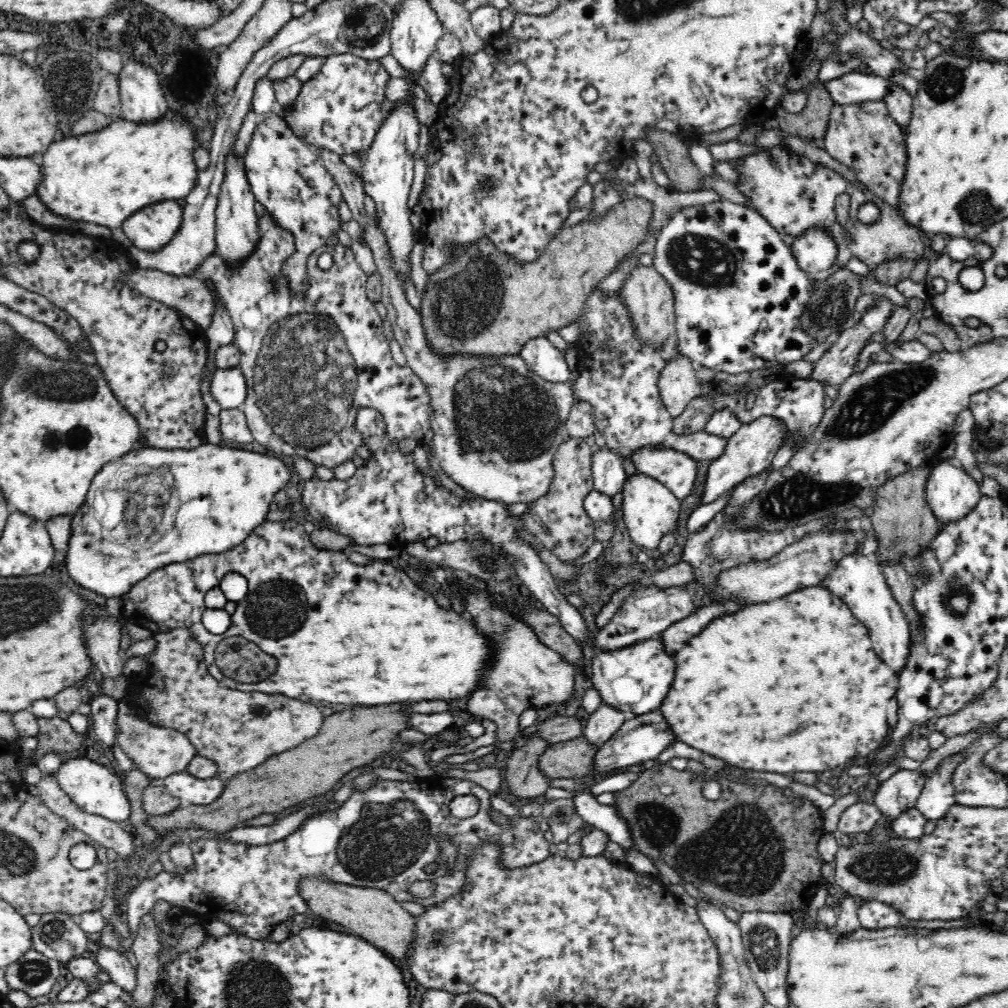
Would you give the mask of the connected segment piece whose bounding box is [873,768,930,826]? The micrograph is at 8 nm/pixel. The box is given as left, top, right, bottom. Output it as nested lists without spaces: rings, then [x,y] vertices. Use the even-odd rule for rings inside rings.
[[[898,769],[890,778],[878,785],[873,796],[875,805],[888,820],[888,826],[891,826],[896,816],[915,807],[917,798],[921,795],[930,776],[924,775],[924,772],[919,769]]]

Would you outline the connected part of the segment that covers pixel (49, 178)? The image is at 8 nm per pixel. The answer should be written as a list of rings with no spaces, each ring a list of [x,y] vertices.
[[[177,111],[152,122],[132,122],[114,118],[106,128],[82,136],[54,141],[42,153],[44,180],[36,195],[54,214],[70,220],[100,224],[112,231],[113,240],[129,246],[131,241],[123,232],[122,224],[128,216],[149,205],[185,198],[198,183],[198,166],[194,151],[198,147],[196,132],[182,114]]]

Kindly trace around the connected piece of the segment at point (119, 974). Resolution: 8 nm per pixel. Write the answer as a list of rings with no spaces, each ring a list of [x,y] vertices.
[[[98,940],[93,941],[96,953],[96,962],[102,970],[103,976],[114,981],[114,984],[121,986],[124,990],[132,992],[136,988],[136,973],[130,960],[126,956],[126,951],[102,945]]]

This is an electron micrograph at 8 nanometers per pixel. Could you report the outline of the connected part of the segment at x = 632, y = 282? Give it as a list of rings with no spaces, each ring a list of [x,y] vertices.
[[[653,266],[634,267],[621,288],[624,303],[631,314],[637,337],[643,344],[660,346],[666,338],[672,338],[676,332],[675,299],[672,287]]]

